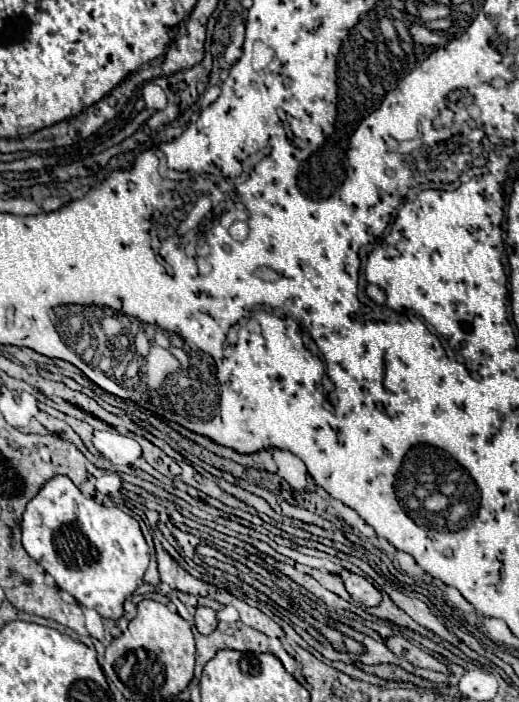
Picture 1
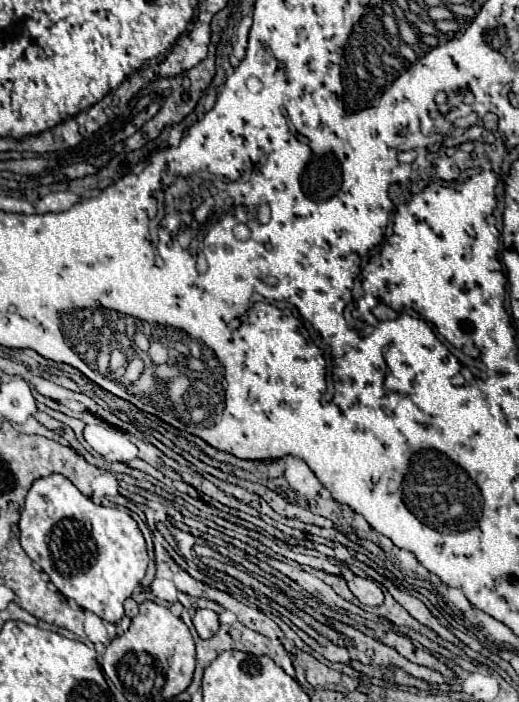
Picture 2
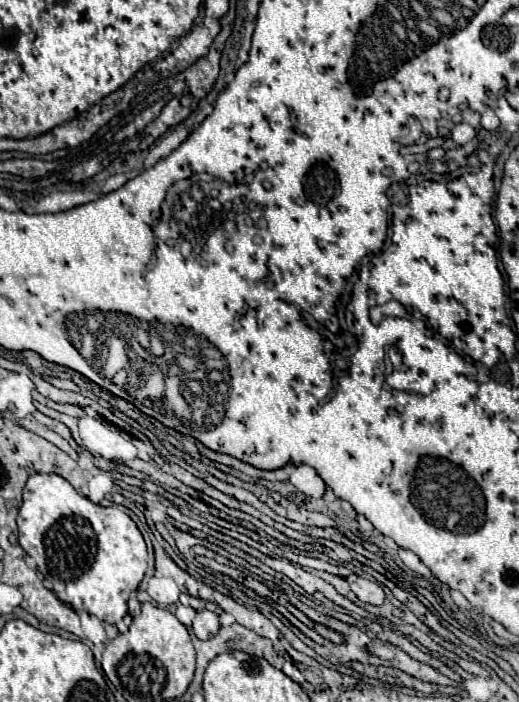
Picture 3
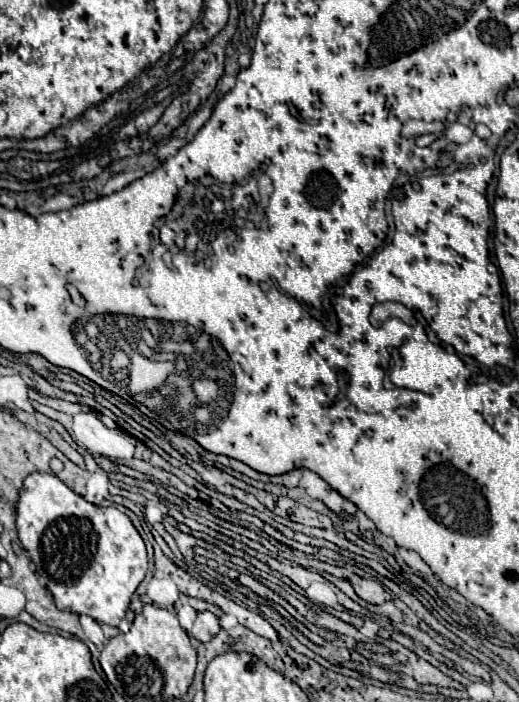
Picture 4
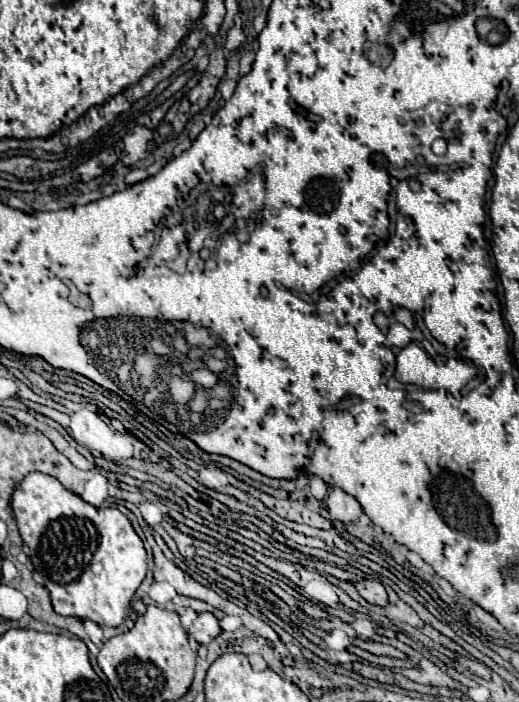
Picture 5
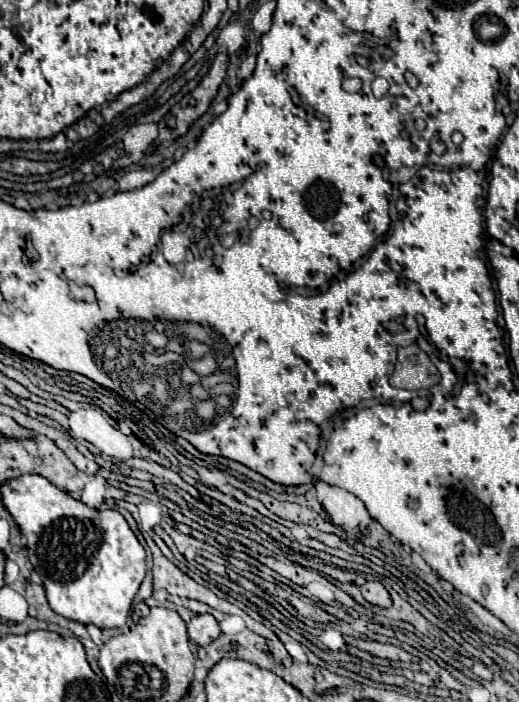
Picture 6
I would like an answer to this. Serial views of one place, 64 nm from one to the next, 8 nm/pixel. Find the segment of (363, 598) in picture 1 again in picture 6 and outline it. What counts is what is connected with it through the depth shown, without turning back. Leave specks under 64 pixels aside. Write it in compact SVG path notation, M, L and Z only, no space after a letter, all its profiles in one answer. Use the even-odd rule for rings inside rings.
M358 580L356 584L358 584L362 596L370 604L376 604L376 606L382 606L382 608L390 608L392 606L390 594L388 594L388 590L384 588L384 584L380 580Z

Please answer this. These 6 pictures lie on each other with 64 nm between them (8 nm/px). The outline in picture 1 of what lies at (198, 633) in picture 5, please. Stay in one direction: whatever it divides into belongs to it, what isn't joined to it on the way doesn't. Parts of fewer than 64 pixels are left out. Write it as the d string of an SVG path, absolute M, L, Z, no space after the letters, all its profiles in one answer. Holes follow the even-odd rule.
M198 606L194 612L194 626L200 634L208 634L212 632L212 628L216 628L218 620L216 620L216 612L212 608L202 608Z

